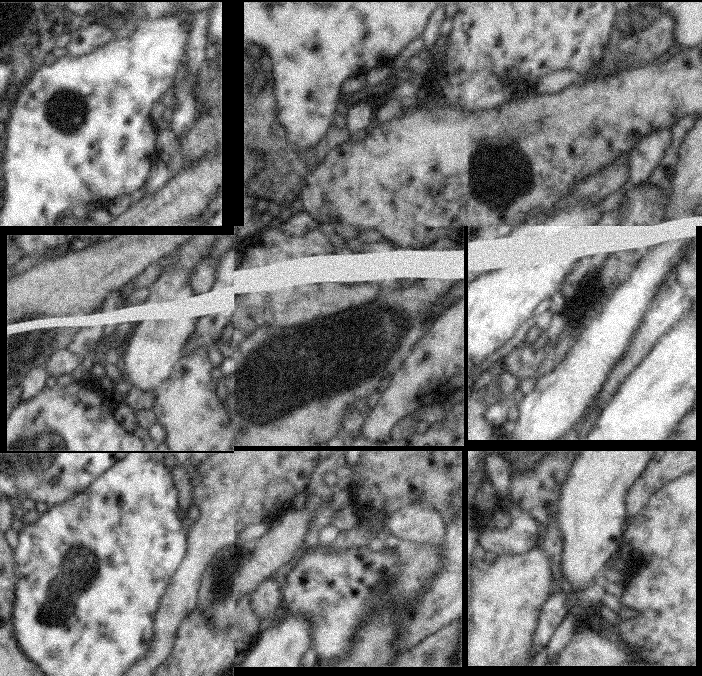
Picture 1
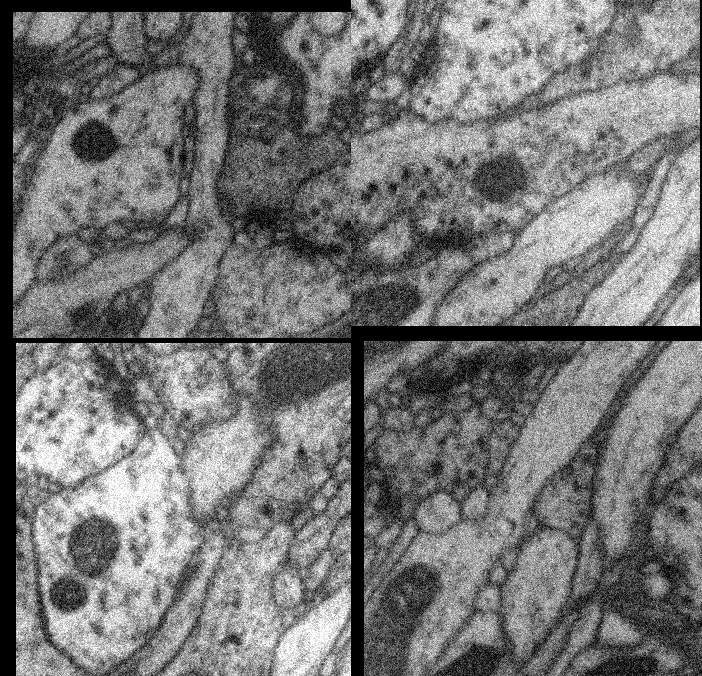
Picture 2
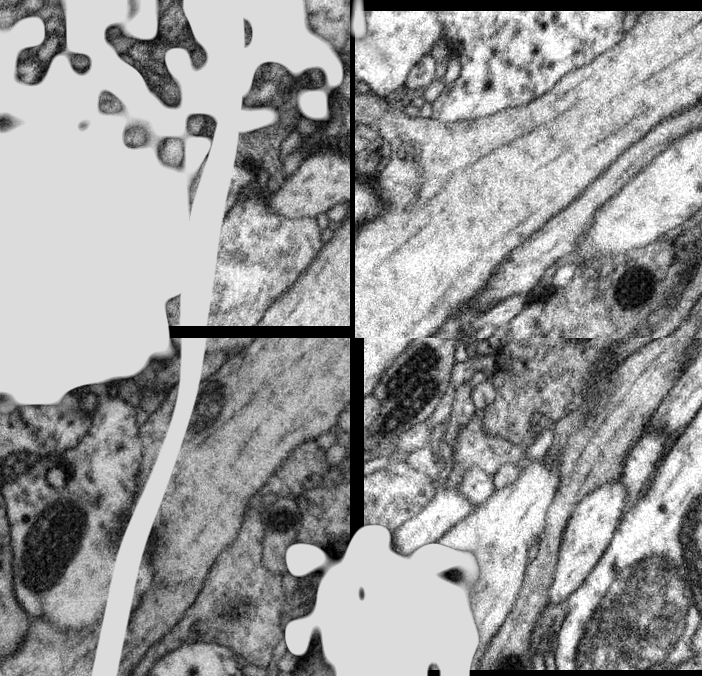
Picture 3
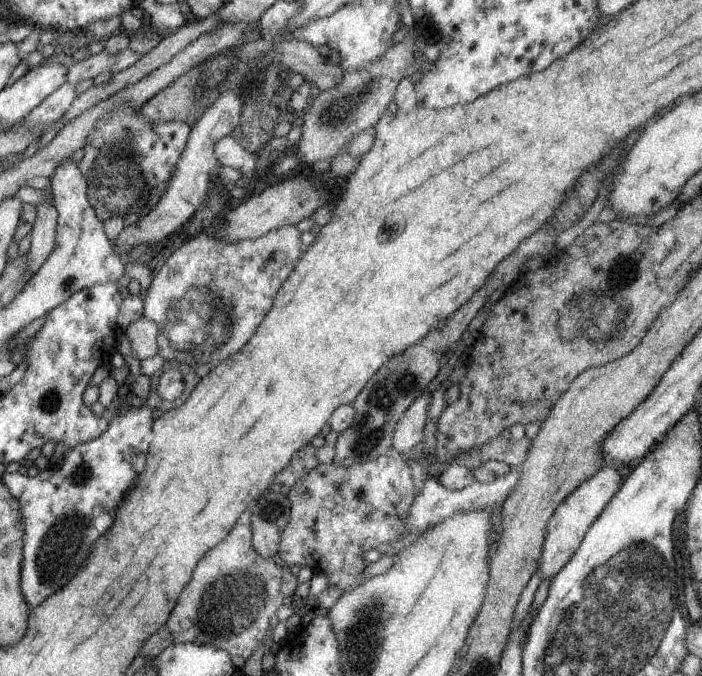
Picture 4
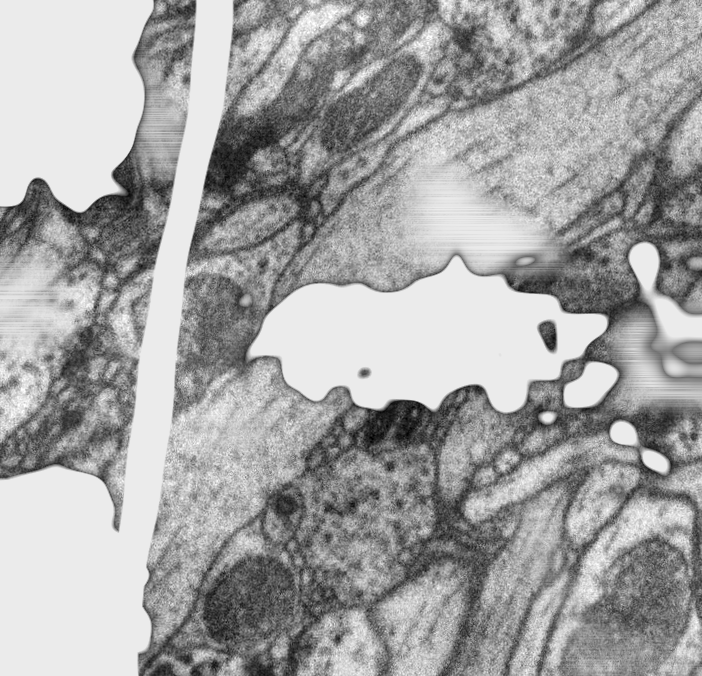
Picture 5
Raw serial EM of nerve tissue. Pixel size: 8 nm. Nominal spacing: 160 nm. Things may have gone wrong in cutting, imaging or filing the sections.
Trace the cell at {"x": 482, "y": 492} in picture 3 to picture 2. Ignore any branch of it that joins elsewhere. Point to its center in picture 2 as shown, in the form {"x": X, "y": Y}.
{"x": 439, "y": 513}

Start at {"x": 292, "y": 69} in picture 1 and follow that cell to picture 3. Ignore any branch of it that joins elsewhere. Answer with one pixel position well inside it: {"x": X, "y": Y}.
{"x": 378, "y": 44}

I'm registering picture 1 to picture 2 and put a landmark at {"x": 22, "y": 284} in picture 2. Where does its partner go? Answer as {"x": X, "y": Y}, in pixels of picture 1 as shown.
{"x": 15, "y": 279}

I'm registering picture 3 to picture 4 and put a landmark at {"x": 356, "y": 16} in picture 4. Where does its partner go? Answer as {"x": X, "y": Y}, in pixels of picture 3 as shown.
{"x": 378, "y": 30}

